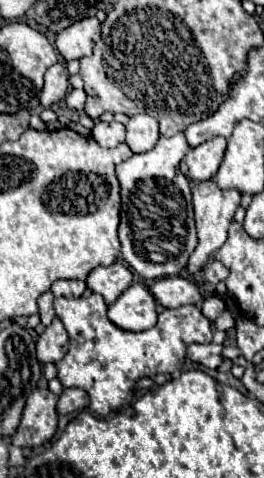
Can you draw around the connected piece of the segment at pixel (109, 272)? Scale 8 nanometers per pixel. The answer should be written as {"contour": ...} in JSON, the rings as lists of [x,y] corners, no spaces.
{"contour":[[[113,263],[109,267],[95,267],[87,277],[87,287],[93,293],[103,295],[105,303],[111,305],[115,299],[133,283],[133,273],[123,263]]]}

